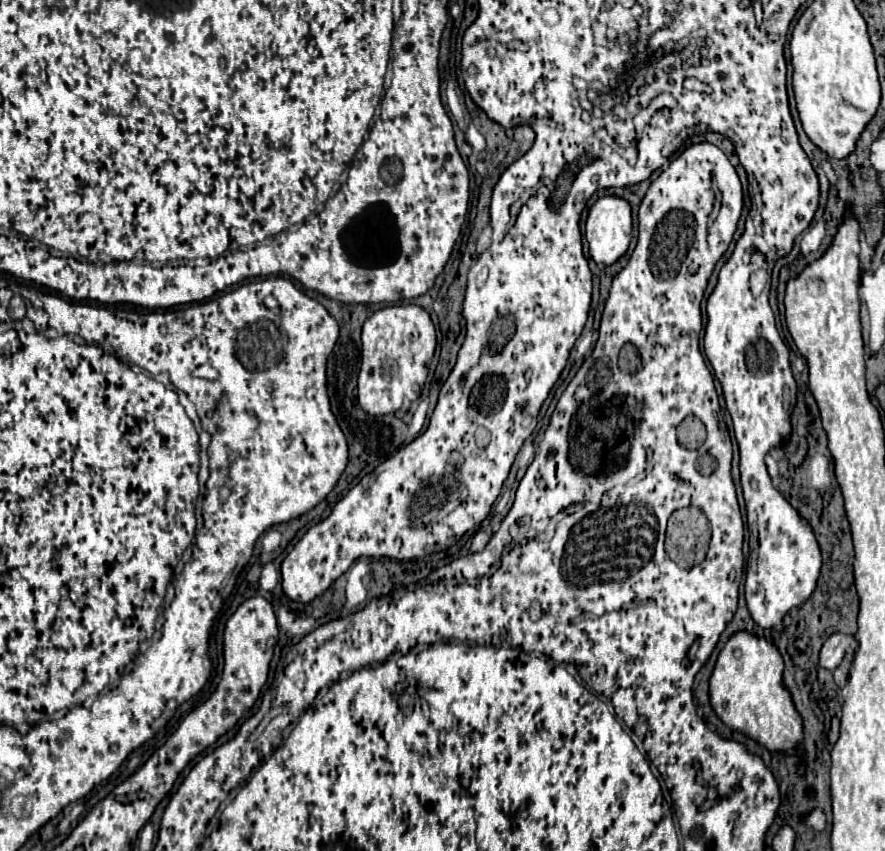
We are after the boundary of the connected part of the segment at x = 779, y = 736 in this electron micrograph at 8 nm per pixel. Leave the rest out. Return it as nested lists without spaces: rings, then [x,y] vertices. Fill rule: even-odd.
[[[736,631],[724,649],[720,651],[712,677],[710,677],[710,703],[716,715],[732,729],[738,729],[752,739],[758,739],[760,745],[768,747],[770,751],[784,751],[794,753],[802,741],[802,719],[790,699],[790,693],[782,687],[782,655],[778,647],[768,637],[758,637],[750,631]]]

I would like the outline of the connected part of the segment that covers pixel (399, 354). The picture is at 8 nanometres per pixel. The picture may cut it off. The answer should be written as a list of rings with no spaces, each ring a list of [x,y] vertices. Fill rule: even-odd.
[[[392,305],[378,309],[362,327],[362,367],[358,373],[358,401],[370,415],[394,413],[402,403],[420,397],[428,371],[426,361],[434,357],[436,327],[418,305]]]

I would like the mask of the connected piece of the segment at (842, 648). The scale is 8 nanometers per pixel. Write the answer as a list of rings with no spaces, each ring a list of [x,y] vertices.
[[[842,633],[830,635],[830,639],[826,639],[826,643],[820,649],[820,667],[836,669],[850,645],[854,645],[854,639],[850,635]]]

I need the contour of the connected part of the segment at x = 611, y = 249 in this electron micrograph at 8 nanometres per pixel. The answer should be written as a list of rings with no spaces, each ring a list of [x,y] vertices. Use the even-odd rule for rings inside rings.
[[[616,195],[598,197],[586,219],[586,239],[592,259],[598,265],[612,265],[632,239],[630,203]]]

